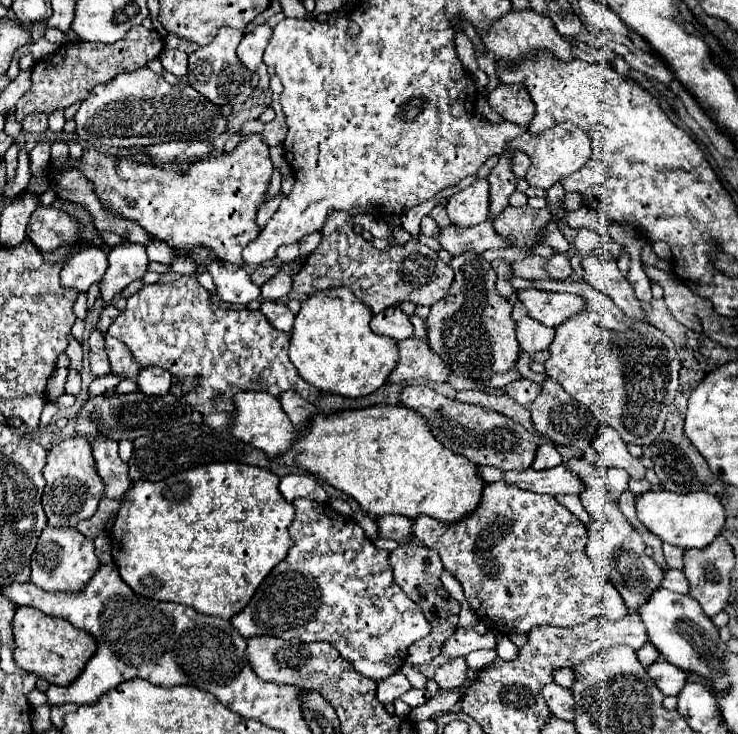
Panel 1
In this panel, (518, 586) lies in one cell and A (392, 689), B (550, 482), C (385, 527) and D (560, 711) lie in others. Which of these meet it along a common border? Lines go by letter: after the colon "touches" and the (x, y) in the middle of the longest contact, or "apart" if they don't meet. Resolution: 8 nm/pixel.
A: apart
B: touches (527, 490)
C: touches (411, 527)
D: apart

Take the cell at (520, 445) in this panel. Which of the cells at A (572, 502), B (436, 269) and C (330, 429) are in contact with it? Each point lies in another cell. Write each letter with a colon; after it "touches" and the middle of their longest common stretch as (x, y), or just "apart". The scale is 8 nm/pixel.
A: apart
B: apart
C: touches (436, 437)

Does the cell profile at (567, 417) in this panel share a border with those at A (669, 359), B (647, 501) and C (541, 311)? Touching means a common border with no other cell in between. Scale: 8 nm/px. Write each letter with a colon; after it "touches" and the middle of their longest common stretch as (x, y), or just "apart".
A: touches (574, 399)
B: apart
C: apart

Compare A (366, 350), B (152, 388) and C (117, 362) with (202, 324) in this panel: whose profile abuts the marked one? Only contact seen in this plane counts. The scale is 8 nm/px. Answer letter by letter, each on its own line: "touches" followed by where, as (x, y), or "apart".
A: touches (298, 371)
B: touches (162, 368)
C: touches (126, 346)

